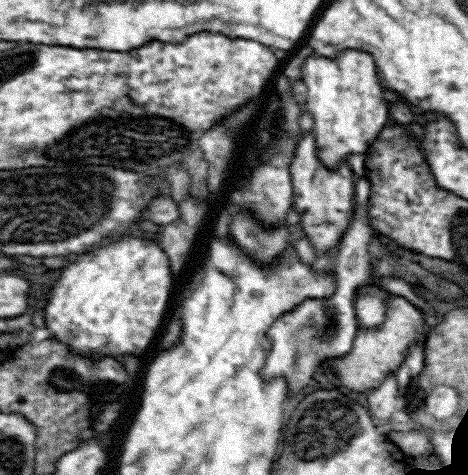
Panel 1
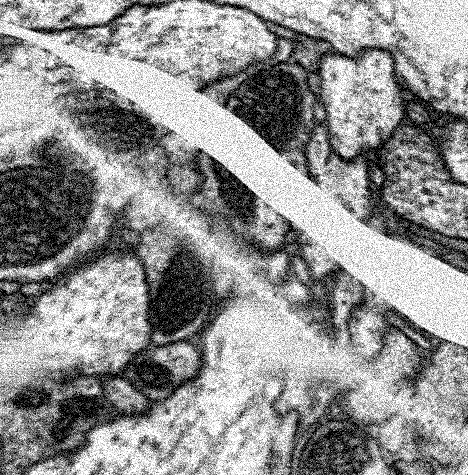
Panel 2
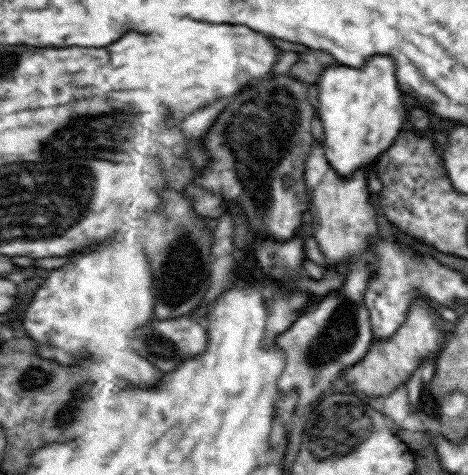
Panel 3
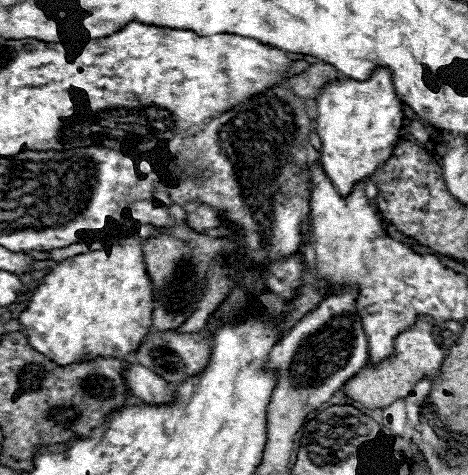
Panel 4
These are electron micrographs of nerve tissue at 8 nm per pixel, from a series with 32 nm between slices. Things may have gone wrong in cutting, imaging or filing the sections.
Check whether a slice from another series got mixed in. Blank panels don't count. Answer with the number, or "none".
none

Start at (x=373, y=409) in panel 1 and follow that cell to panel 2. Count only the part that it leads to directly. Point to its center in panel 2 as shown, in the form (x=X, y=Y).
(x=392, y=434)

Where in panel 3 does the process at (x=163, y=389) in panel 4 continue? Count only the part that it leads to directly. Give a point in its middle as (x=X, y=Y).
(x=127, y=365)

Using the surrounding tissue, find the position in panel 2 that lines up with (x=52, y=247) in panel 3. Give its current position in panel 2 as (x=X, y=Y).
(x=44, y=270)

